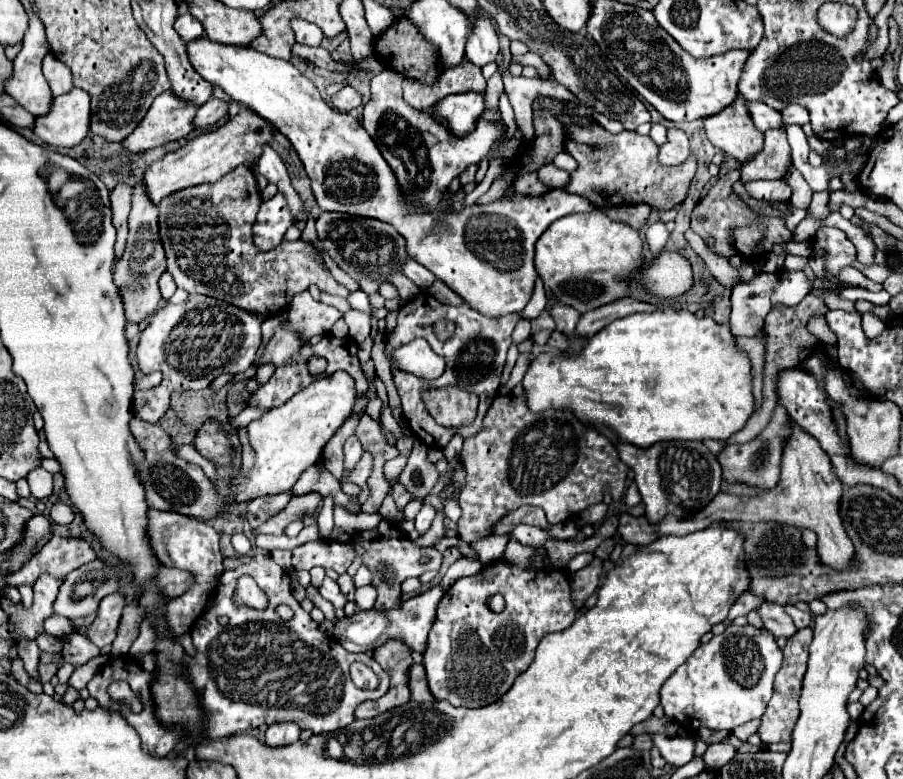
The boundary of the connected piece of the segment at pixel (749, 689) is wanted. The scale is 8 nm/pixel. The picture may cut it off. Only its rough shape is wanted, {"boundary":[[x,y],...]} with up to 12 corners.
{"boundary":[[726,626],[660,688],[668,718],[732,732],[762,718],[782,650]]}

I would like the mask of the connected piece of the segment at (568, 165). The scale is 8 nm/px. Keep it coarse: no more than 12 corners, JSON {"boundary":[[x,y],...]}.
{"boundary":[[566,152],[556,154],[552,162],[566,172],[576,170],[576,160]]}

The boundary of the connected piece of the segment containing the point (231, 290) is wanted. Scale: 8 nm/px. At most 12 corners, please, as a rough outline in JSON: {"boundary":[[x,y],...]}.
{"boundary":[[252,170],[158,206],[178,288],[262,318],[316,284],[302,240],[262,252]]}

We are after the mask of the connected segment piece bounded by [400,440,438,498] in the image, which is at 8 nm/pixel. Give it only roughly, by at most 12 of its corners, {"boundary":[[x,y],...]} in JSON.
{"boundary":[[416,440],[400,482],[424,498],[438,470],[426,458],[426,444]]}

